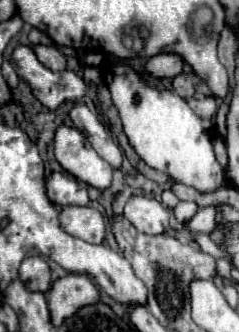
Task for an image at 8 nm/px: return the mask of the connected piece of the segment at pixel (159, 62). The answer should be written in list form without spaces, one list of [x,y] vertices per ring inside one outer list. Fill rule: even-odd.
[[[159,53],[155,57],[151,57],[145,65],[145,71],[153,77],[175,77],[179,73],[183,73],[183,67],[185,67],[185,61],[181,55],[177,53]]]

